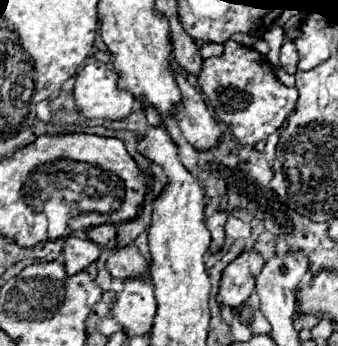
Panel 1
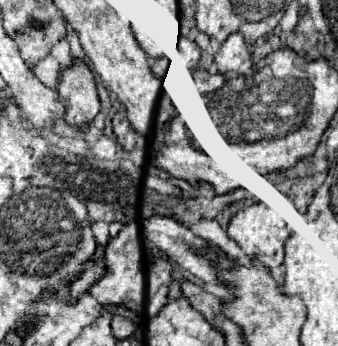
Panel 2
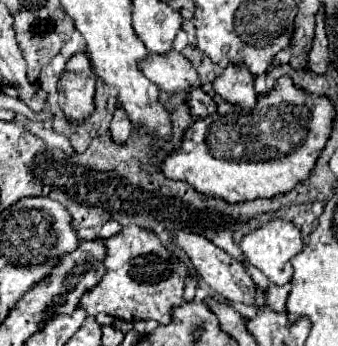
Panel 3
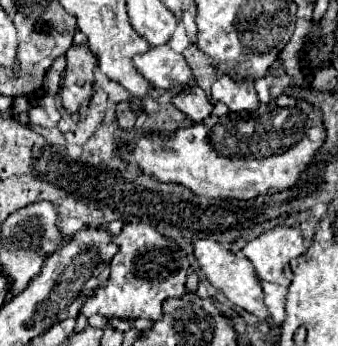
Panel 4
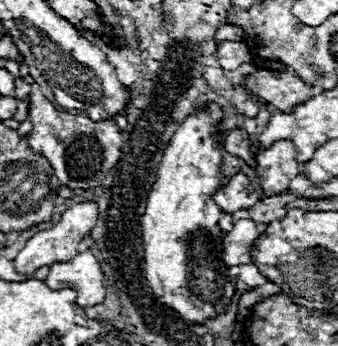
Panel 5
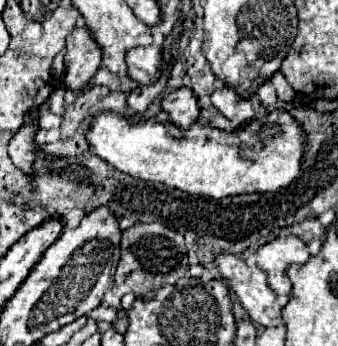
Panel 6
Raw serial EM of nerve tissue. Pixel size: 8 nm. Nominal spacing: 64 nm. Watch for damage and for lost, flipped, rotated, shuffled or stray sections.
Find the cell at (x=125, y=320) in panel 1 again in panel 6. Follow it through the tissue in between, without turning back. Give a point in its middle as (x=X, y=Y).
(x=144, y=5)

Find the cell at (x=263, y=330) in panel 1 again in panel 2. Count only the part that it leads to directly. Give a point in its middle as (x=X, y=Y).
(x=47, y=71)

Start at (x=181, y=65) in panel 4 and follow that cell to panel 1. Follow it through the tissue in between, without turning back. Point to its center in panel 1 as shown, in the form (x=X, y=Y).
(x=124, y=261)

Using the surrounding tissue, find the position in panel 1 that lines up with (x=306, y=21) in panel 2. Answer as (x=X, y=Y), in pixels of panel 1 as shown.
(x=0, y=256)

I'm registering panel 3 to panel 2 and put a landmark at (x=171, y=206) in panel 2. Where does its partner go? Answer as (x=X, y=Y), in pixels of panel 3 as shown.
(x=185, y=213)

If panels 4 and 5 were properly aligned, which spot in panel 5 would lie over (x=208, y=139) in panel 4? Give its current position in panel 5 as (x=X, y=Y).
(x=201, y=214)

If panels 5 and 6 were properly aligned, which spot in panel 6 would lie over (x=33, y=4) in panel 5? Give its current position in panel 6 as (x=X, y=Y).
(x=7, y=317)

